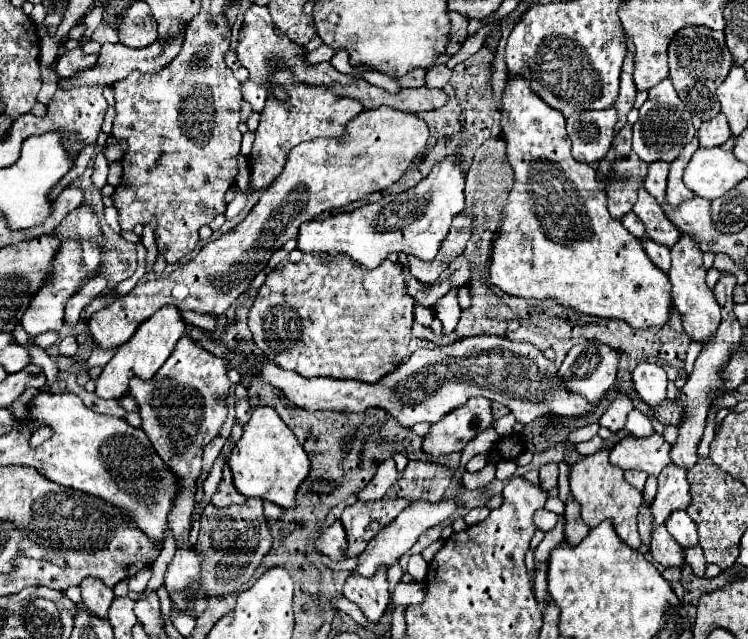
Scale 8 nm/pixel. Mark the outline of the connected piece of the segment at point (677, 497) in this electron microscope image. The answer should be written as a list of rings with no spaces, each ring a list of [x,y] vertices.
[[[668,463],[658,477],[658,493],[652,501],[654,525],[662,525],[666,515],[670,515],[670,511],[686,509],[688,503],[690,503],[690,495],[688,495],[686,469]]]

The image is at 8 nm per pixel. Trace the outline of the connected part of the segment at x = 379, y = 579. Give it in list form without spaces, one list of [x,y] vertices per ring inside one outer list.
[[[380,565],[372,577],[350,573],[344,581],[344,597],[360,607],[368,621],[378,621],[390,603],[388,567]]]

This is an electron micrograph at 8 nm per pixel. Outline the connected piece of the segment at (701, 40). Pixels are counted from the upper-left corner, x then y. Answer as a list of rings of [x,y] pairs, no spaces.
[[[690,25],[682,31],[674,33],[670,45],[668,45],[668,63],[670,63],[670,77],[674,83],[674,89],[682,103],[696,113],[702,121],[712,119],[720,113],[720,105],[716,99],[716,87],[726,79],[730,67],[732,67],[732,53],[728,51],[724,43],[724,33],[714,31],[710,27]]]

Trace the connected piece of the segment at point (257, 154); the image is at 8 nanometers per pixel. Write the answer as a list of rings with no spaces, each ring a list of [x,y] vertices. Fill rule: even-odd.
[[[279,71],[274,76],[274,81],[286,87],[292,107],[284,107],[278,99],[268,97],[264,111],[260,113],[260,125],[256,129],[256,139],[252,153],[248,157],[250,165],[250,183],[254,191],[264,191],[282,171],[284,159],[292,147],[302,141],[318,139],[318,137],[342,137],[344,127],[350,119],[364,111],[364,107],[354,99],[336,99],[332,97],[330,89],[326,87],[310,87],[304,83],[296,83],[294,77],[286,71]]]

